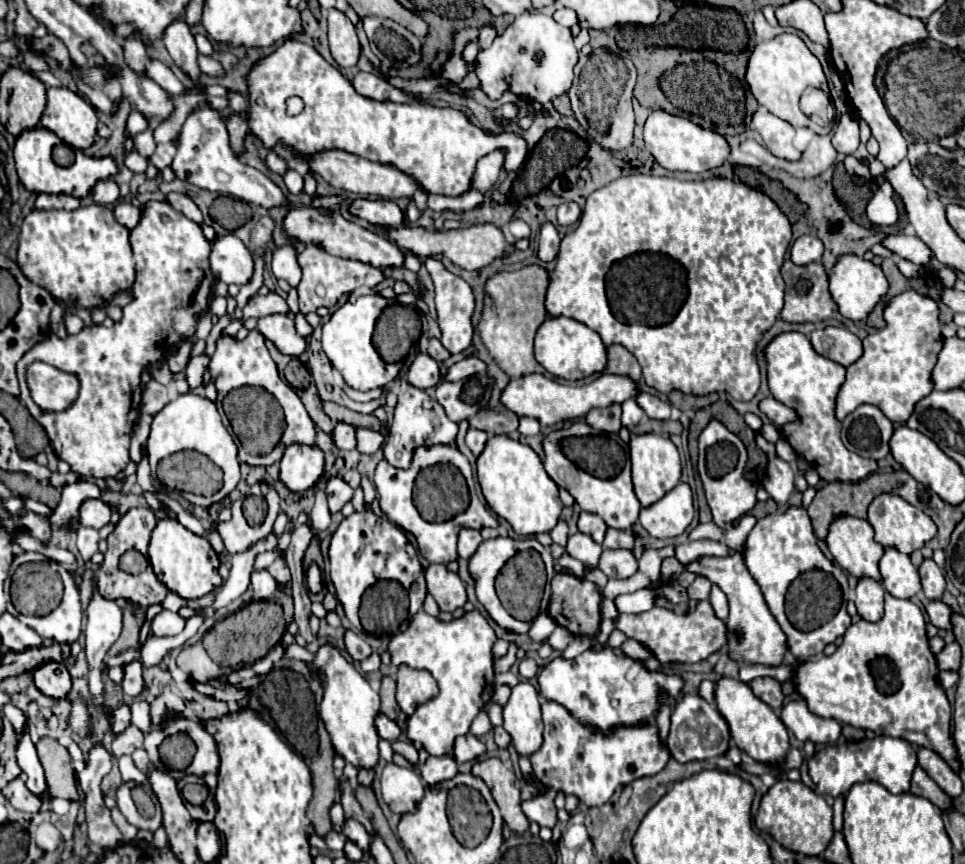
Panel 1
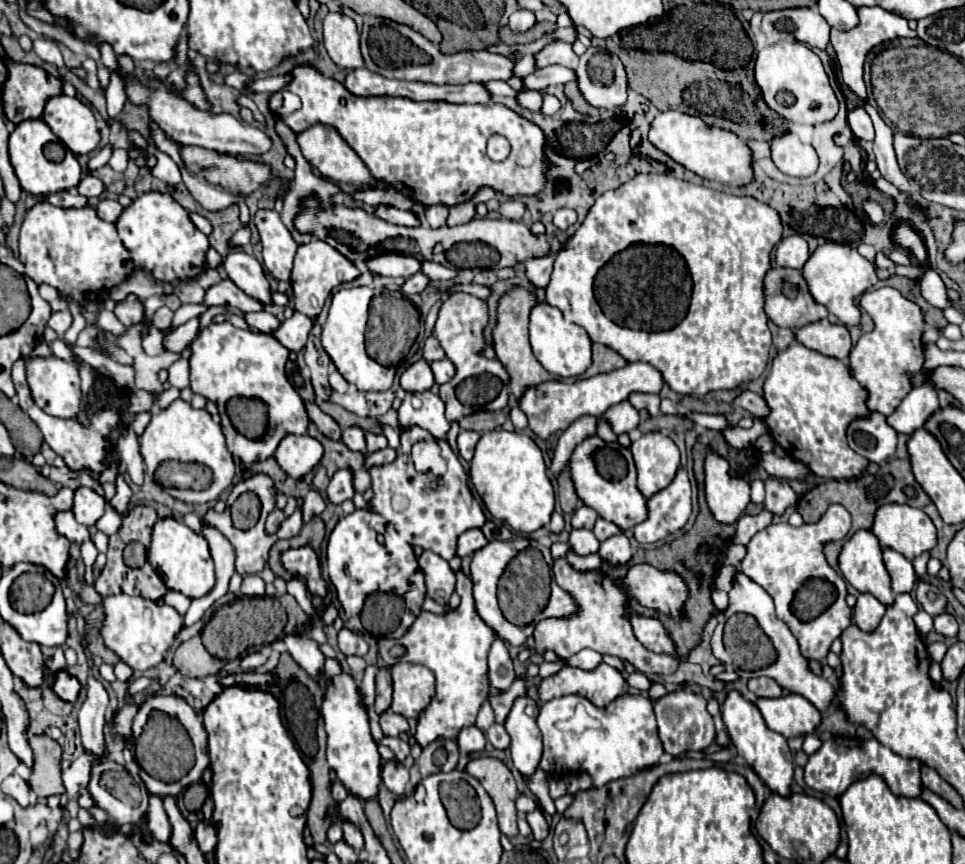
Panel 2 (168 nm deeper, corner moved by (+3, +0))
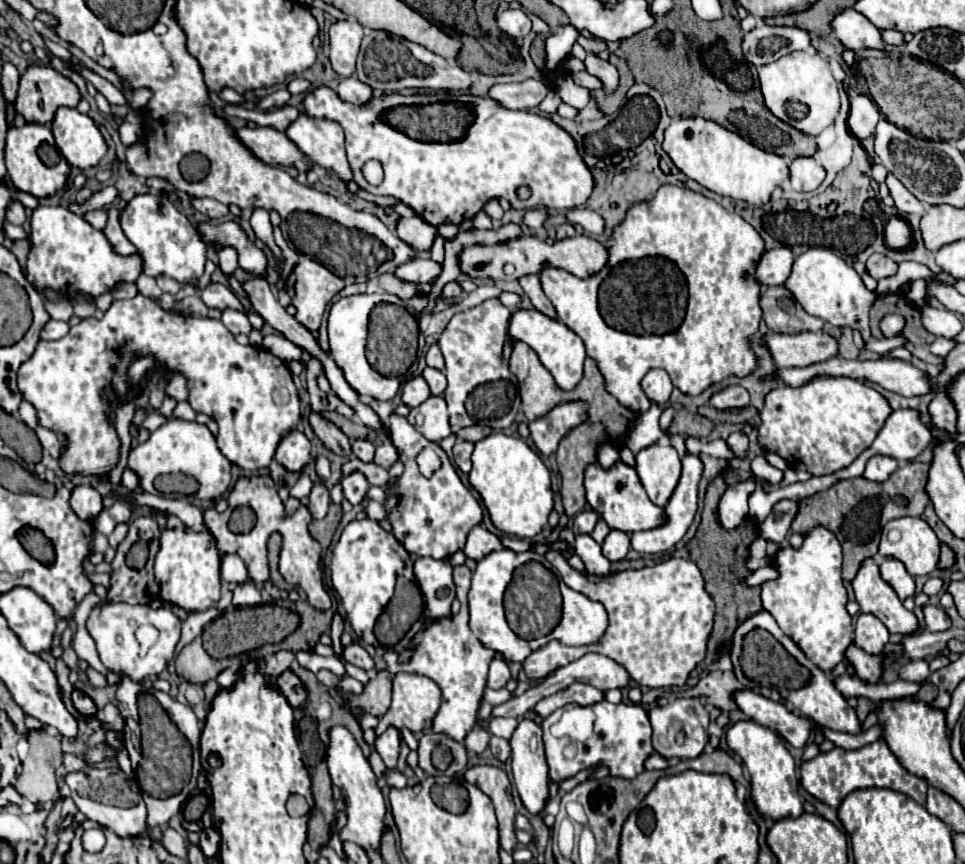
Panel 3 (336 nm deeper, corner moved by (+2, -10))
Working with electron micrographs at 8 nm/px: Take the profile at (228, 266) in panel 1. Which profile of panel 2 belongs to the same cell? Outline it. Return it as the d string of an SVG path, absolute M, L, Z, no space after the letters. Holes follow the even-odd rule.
M231 251L223 261L223 269L227 271L227 277L249 297L261 301L263 305L273 303L269 281L263 273L261 263L255 257L243 251Z

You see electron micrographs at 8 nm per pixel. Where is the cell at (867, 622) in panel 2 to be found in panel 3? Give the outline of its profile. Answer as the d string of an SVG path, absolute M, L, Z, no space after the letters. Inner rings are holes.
M860 613L856 619L856 629L854 629L854 645L864 649L866 653L880 653L884 645L888 643L890 633L884 627L884 623L872 615L872 613Z

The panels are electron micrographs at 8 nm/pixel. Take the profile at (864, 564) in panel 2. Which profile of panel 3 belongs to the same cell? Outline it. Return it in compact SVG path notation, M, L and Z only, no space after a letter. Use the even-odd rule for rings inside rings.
M868 557L866 561L862 561L852 581L852 589L860 611L876 615L888 627L890 633L910 635L918 627L916 615L902 605L894 589L880 577L874 559Z

